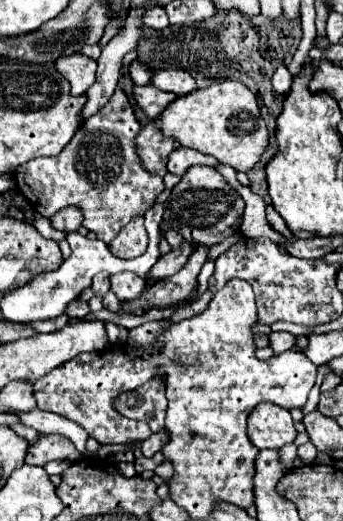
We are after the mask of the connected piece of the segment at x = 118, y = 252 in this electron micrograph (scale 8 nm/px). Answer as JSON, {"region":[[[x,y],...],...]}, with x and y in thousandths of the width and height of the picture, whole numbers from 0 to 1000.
{"region":[[[388,418],[388,426],[376,426],[341,449],[341,457],[318,468],[324,484],[341,495],[411,491],[423,484],[423,472],[429,472],[429,445],[423,445],[423,434],[417,434],[417,418]]]}

